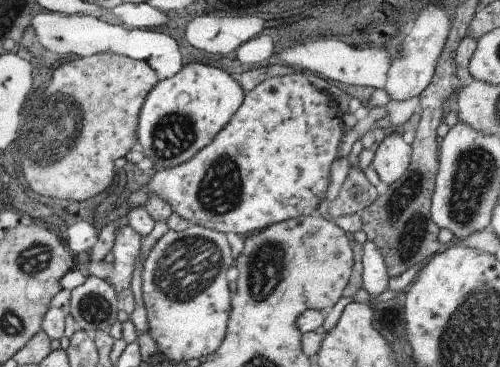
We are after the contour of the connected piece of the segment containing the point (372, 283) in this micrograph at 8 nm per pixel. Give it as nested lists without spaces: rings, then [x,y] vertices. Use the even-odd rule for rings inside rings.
[[[366,241],[364,244],[361,264],[363,265],[363,273],[361,274],[362,288],[370,296],[378,296],[384,288],[387,288],[389,276],[387,275],[387,268],[385,267],[383,257],[373,242]]]

